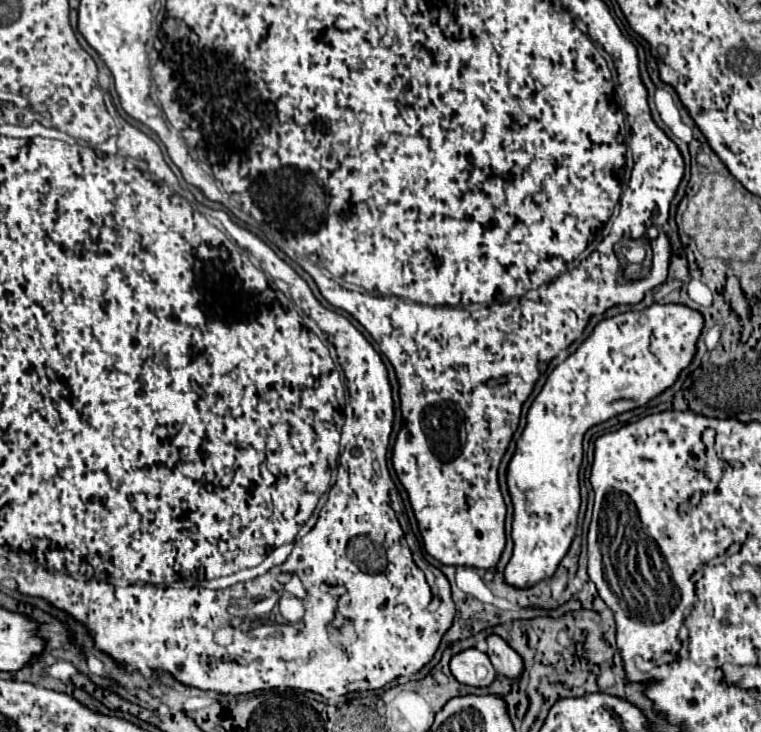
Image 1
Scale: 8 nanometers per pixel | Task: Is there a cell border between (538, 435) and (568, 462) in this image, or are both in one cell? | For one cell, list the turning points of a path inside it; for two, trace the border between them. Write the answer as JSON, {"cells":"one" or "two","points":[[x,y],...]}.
{"cells":"one","points":[[551,452]]}

